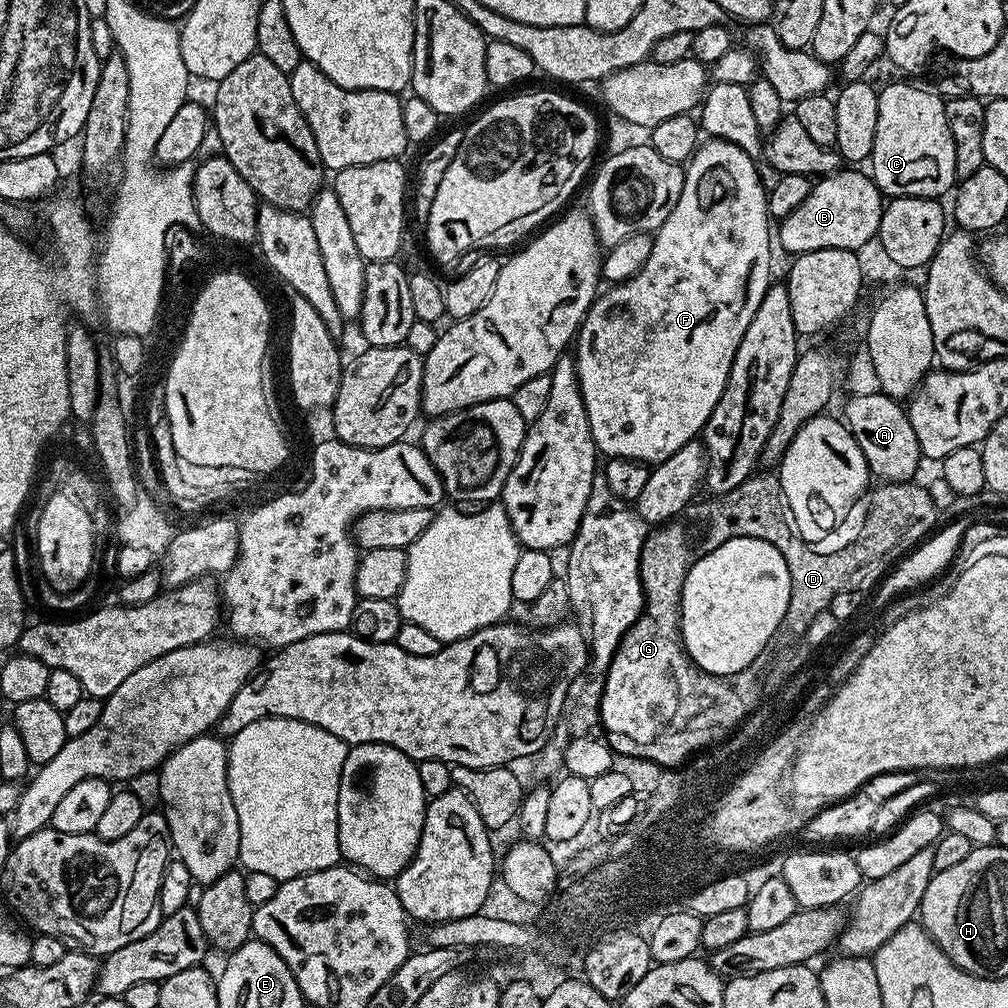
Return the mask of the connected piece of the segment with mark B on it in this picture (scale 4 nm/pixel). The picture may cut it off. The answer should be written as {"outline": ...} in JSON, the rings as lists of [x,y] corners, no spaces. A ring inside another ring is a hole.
{"outline":[[[837,170],[826,176],[821,176],[813,183],[810,194],[794,214],[790,214],[785,220],[779,221],[780,236],[778,232],[778,244],[791,254],[801,252],[813,252],[814,250],[826,250],[827,248],[841,248],[842,250],[861,250],[868,243],[875,241],[880,235],[880,223],[886,203],[880,187],[872,180],[867,171],[844,172]]]}

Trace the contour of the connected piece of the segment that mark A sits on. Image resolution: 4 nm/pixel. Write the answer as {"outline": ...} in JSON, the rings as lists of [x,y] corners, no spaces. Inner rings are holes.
{"outline":[[[879,390],[852,396],[844,408],[842,419],[858,442],[873,477],[881,476],[884,482],[908,482],[913,479],[911,476],[922,464],[922,457],[914,426],[910,426],[905,405],[899,399],[885,396]]]}

